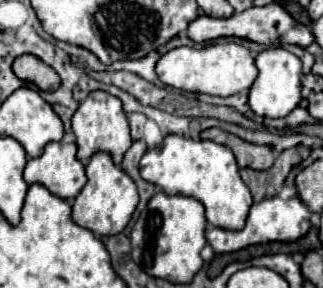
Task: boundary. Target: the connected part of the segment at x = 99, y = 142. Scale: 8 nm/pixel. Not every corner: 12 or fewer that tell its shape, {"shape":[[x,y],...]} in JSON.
{"shape":[[90,92],[72,116],[78,160],[130,148],[122,102]]}

